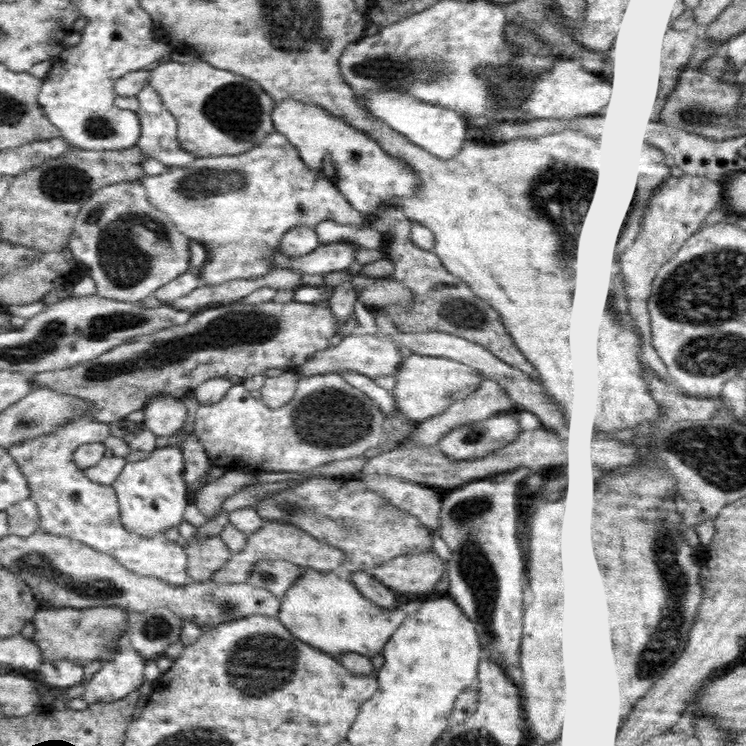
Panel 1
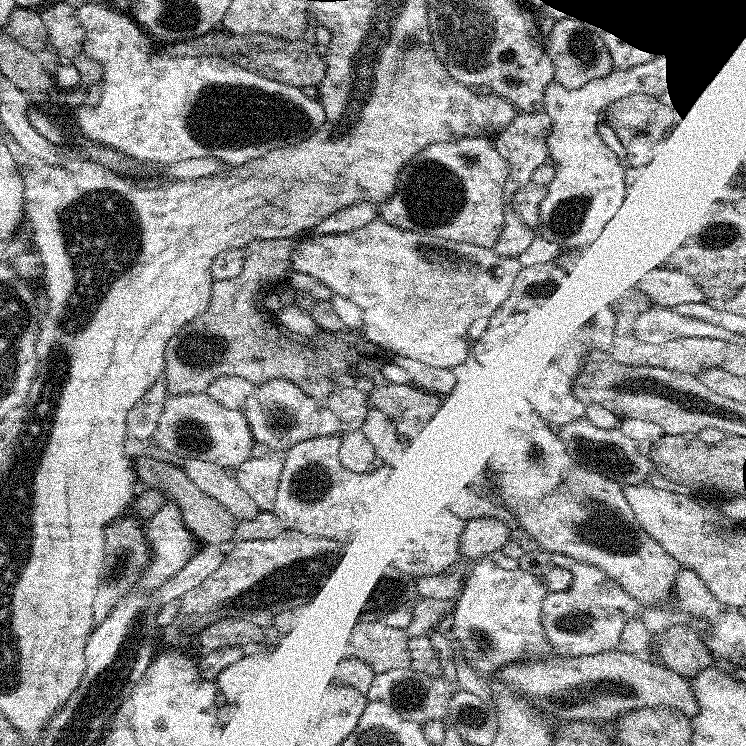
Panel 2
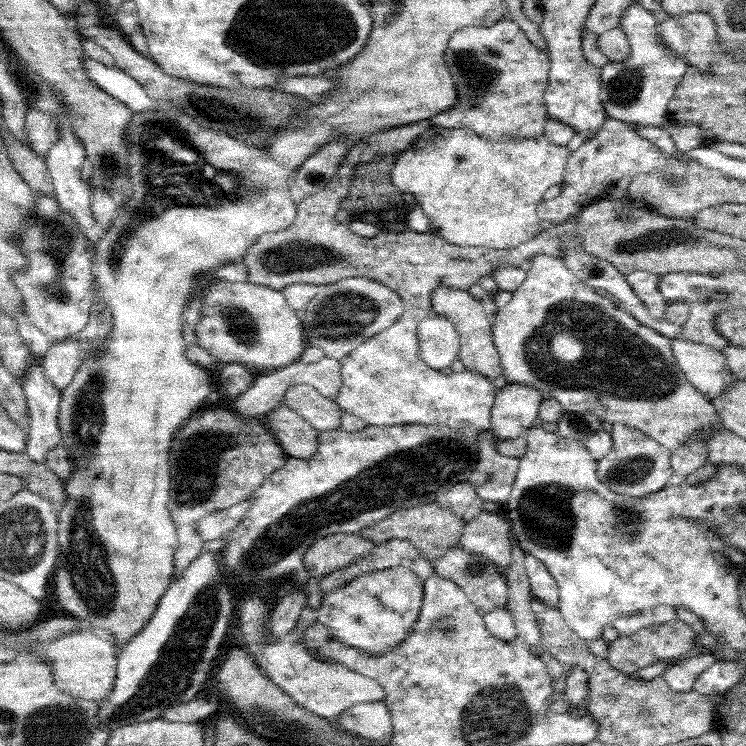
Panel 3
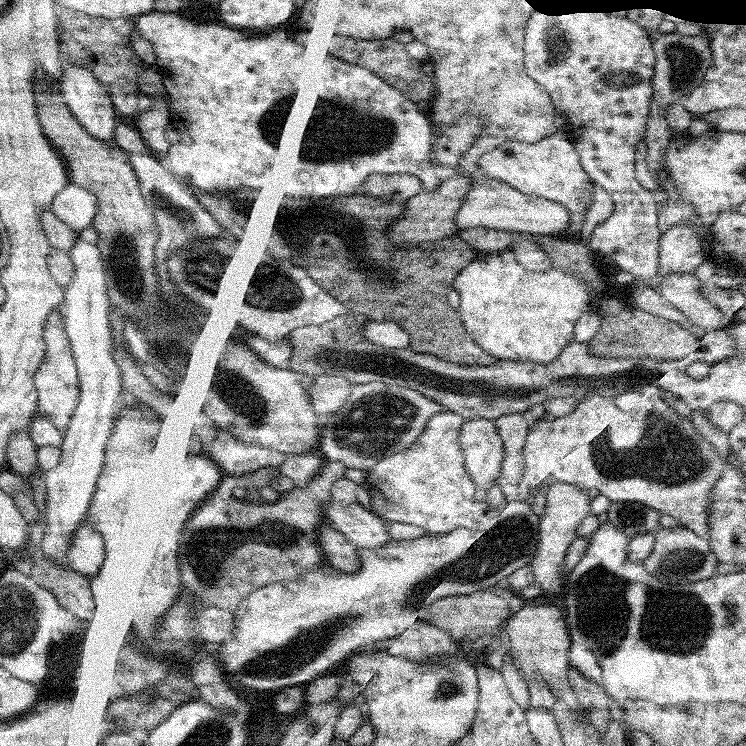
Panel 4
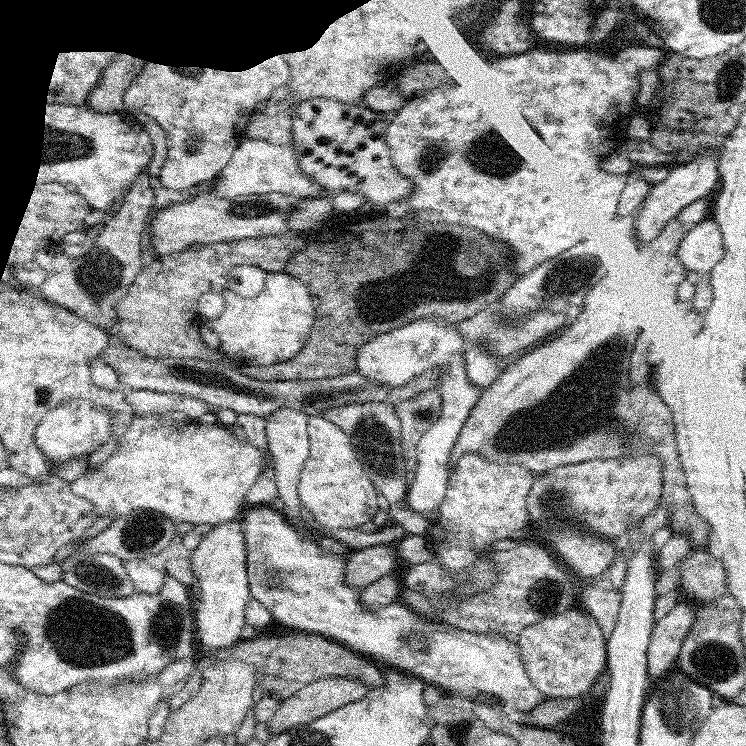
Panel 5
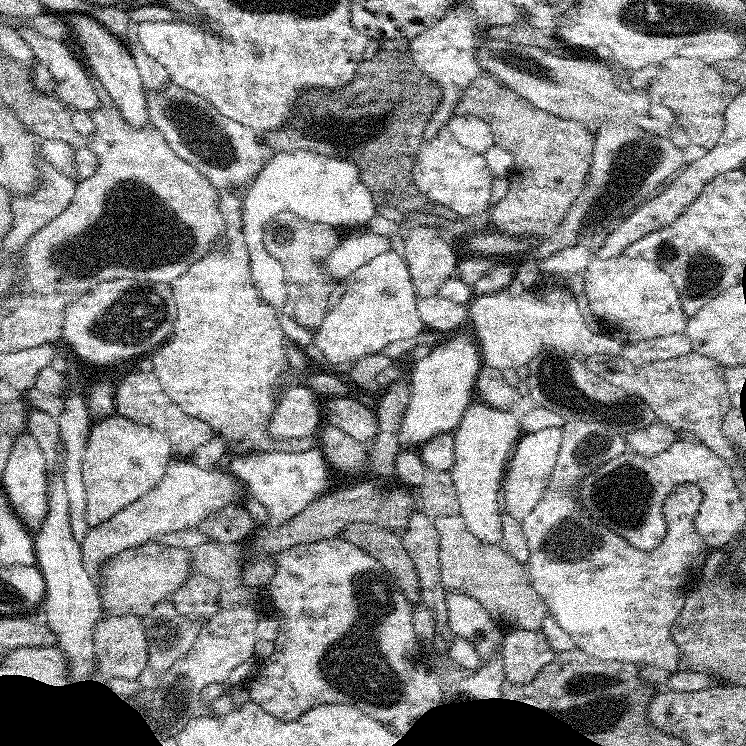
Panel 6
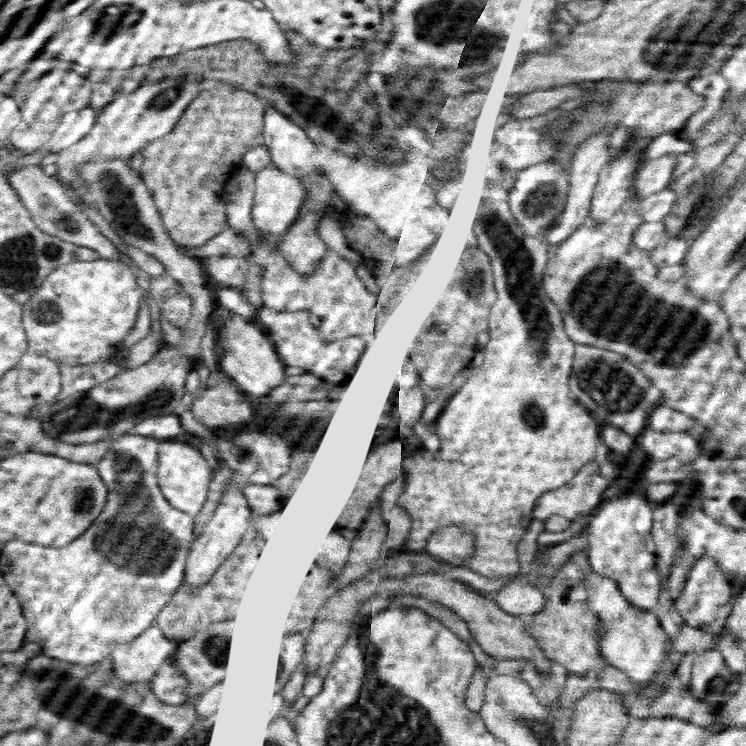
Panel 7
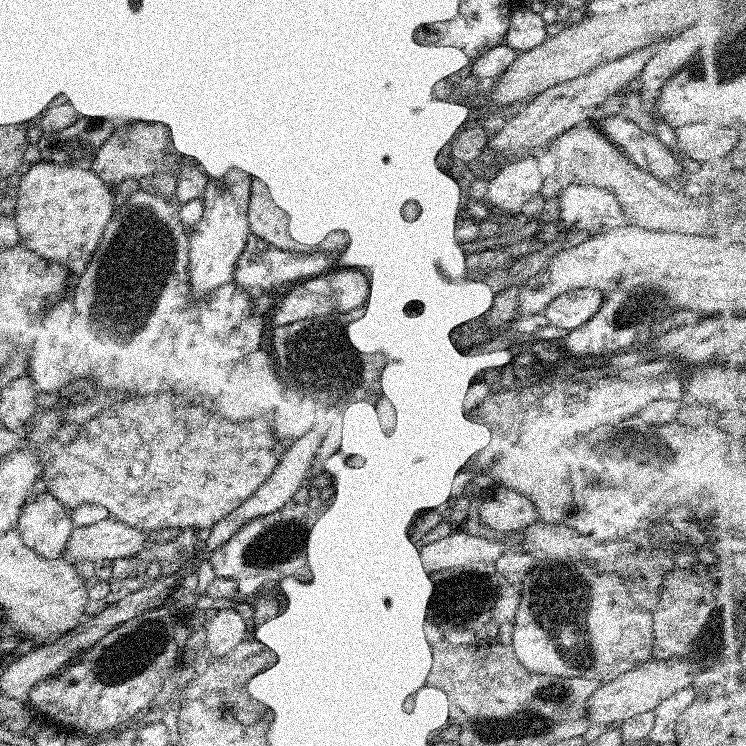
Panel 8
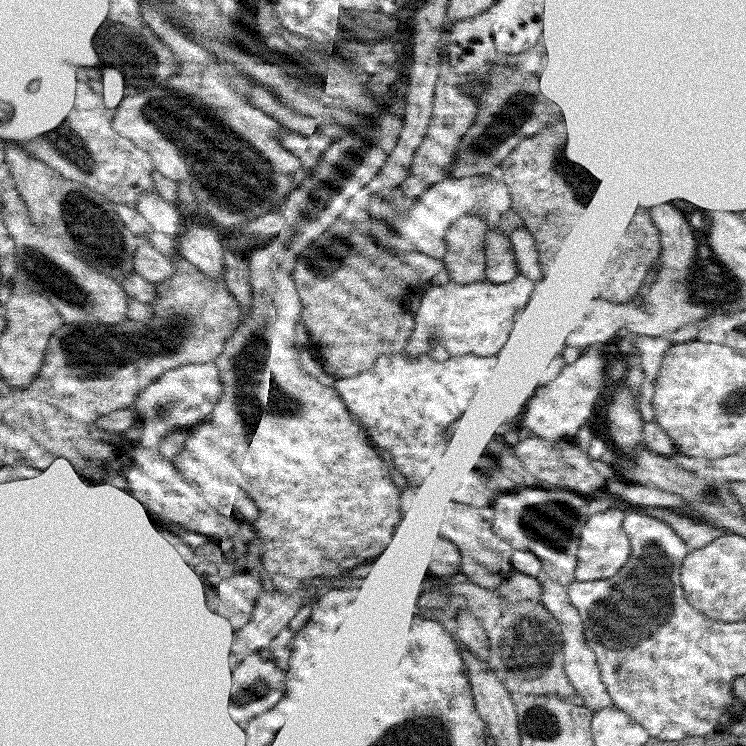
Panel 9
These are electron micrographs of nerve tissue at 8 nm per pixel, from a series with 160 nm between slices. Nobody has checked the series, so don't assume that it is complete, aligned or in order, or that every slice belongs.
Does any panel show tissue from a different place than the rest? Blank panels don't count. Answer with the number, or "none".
8

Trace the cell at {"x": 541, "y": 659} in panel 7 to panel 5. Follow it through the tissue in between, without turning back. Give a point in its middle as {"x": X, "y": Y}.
{"x": 300, "y": 659}

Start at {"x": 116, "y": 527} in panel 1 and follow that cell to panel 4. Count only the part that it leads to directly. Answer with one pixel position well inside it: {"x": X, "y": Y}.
{"x": 679, "y": 556}

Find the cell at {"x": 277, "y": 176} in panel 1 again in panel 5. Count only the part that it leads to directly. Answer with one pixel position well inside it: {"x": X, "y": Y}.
{"x": 252, "y": 332}

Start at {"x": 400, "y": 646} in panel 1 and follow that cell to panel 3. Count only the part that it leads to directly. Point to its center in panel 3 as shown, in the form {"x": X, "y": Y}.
{"x": 328, "y": 689}

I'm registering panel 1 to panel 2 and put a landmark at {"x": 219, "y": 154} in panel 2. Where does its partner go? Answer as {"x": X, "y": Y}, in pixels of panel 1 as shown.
{"x": 435, "y": 112}

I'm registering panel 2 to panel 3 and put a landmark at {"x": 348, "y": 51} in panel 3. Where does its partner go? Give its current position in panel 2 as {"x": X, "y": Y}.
{"x": 292, "y": 144}

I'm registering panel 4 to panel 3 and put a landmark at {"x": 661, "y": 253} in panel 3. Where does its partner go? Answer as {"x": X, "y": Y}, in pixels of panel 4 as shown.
{"x": 724, "y": 348}

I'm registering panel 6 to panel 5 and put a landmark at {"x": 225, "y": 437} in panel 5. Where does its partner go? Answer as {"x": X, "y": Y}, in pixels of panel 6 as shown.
{"x": 488, "y": 287}

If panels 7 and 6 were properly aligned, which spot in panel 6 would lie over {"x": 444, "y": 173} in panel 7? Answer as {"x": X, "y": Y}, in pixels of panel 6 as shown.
{"x": 292, "y": 120}

